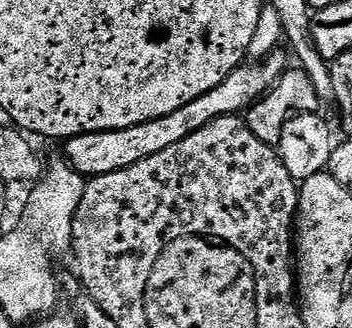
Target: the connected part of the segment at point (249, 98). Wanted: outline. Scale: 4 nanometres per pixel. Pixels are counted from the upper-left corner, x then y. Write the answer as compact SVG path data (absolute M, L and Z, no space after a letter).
M272 52L268 58L260 62L242 63L230 76L223 78L223 82L219 82L215 90L207 90L207 94L195 98L195 102L179 106L175 114L167 114L163 118L155 118L139 126L127 126L123 130L84 132L81 136L71 136L63 144L64 159L86 178L111 174L115 170L135 166L135 162L143 162L143 158L151 158L151 154L159 154L159 150L167 150L167 146L175 146L175 142L183 142L187 134L203 130L203 126L207 126L207 122L215 122L215 118L244 113L265 96L287 71L283 52Z

